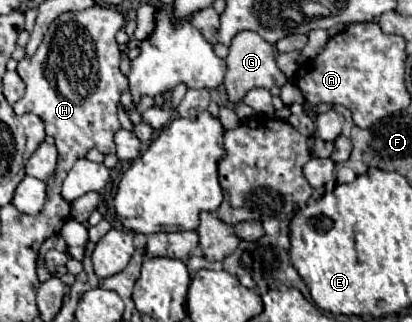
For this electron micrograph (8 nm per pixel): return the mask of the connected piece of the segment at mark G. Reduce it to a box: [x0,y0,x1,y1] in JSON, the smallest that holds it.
[224,31,290,105]

